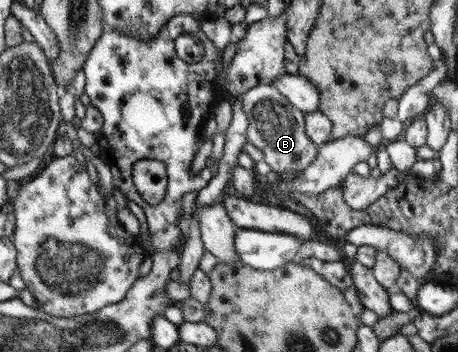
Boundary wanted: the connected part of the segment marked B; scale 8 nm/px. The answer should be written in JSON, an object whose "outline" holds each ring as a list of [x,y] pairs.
{"outline":[[[273,84],[256,85],[242,95],[242,107],[248,116],[246,139],[264,155],[264,161],[272,172],[302,172],[311,165],[318,146],[304,132],[305,113],[292,105]]]}

